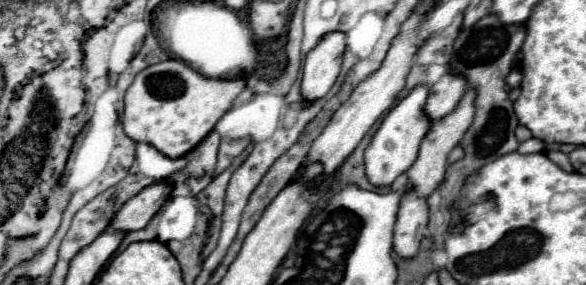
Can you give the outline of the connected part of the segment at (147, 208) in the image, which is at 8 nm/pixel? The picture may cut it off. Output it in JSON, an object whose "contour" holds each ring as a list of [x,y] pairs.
{"contour":[[[156,182],[148,188],[144,188],[138,196],[130,198],[112,218],[110,226],[114,230],[142,230],[150,218],[158,212],[158,208],[164,204],[164,200],[170,194],[170,186],[166,182]]]}

